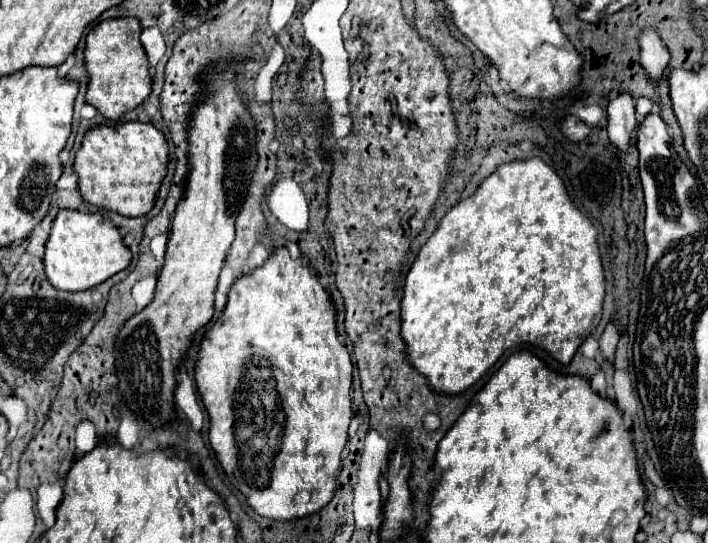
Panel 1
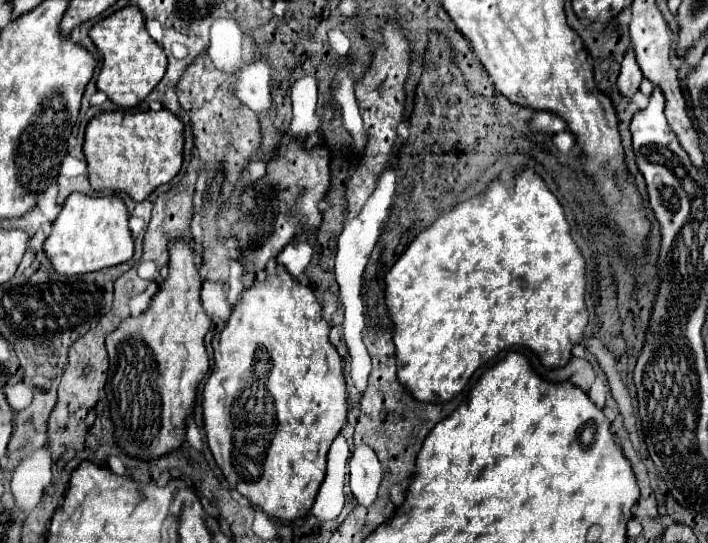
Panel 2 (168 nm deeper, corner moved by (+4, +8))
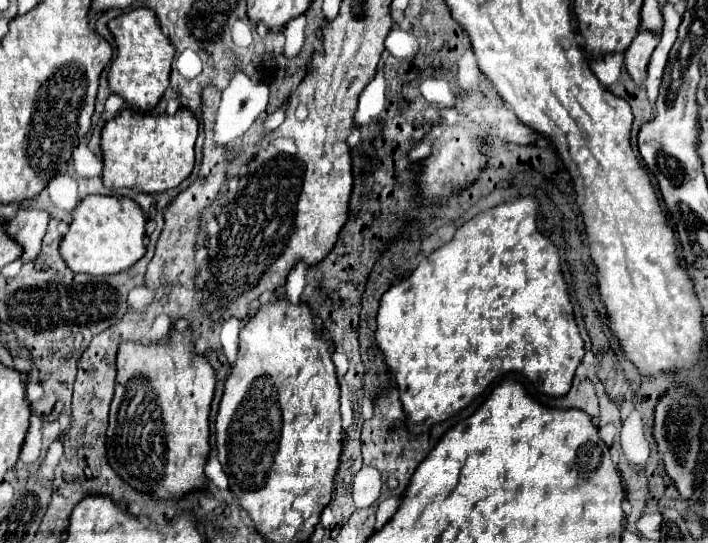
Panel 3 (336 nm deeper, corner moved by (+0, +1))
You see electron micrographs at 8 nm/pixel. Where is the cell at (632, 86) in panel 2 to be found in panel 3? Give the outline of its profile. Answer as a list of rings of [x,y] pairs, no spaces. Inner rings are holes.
[[[640,32],[632,40],[630,48],[624,52],[626,70],[636,84],[640,84],[646,78],[646,66],[648,66],[648,60],[650,60],[658,40],[660,40],[660,36],[652,36],[650,32]]]

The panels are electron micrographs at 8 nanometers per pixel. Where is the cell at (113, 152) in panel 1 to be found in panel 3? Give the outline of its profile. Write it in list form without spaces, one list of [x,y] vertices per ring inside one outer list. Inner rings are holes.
[[[180,108],[174,116],[150,116],[134,114],[134,110],[124,110],[102,128],[100,146],[104,152],[104,186],[110,190],[138,186],[148,194],[176,188],[190,176],[194,168],[196,134],[198,118],[188,108]]]

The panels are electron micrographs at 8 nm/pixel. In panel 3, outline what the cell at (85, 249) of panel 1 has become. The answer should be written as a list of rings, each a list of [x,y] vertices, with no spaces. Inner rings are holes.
[[[86,196],[74,210],[74,220],[60,244],[60,254],[70,270],[92,276],[116,274],[136,264],[144,252],[146,214],[132,198],[118,196]]]

